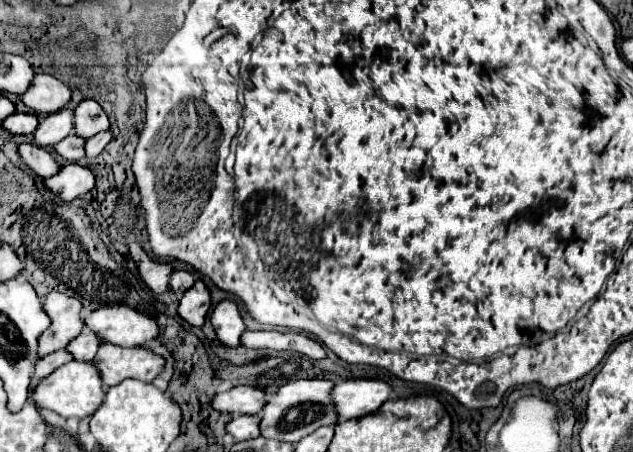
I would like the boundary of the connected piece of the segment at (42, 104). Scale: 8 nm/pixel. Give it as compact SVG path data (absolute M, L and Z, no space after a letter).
M45 73L35 75L29 89L21 95L21 101L33 113L55 113L63 109L69 103L69 99L71 99L69 87Z

